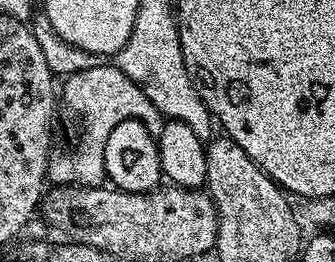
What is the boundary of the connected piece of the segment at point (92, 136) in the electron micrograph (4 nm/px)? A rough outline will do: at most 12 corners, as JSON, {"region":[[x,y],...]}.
{"region":[[115,63],[66,76],[61,99],[81,131],[52,186],[106,184],[108,134],[164,115]]}

